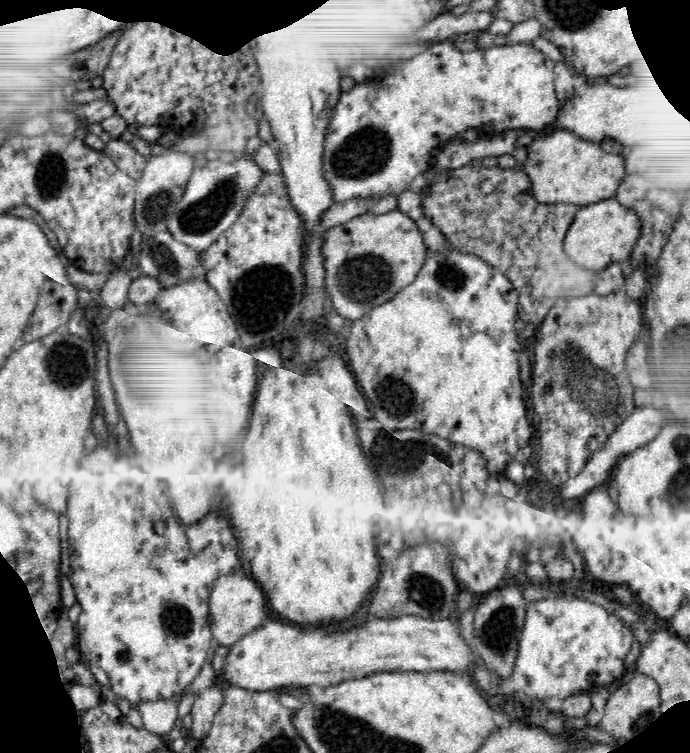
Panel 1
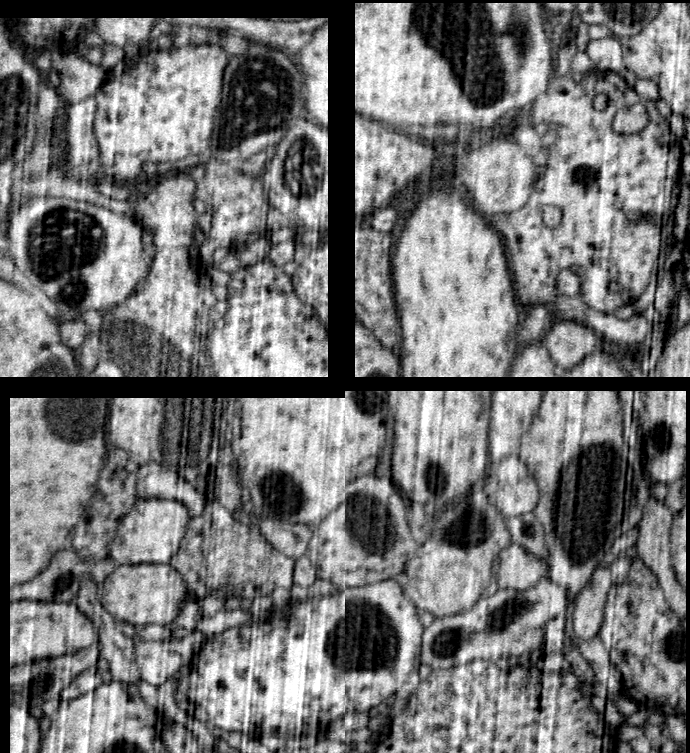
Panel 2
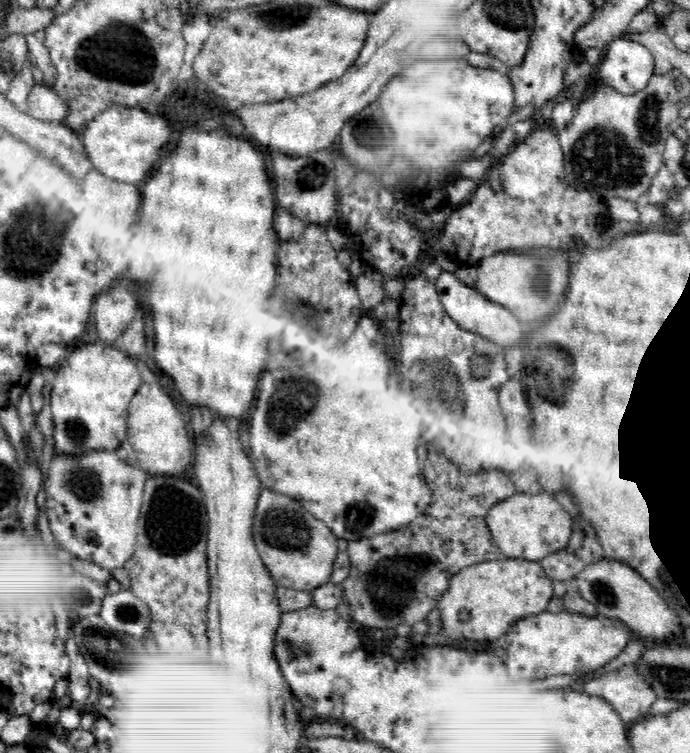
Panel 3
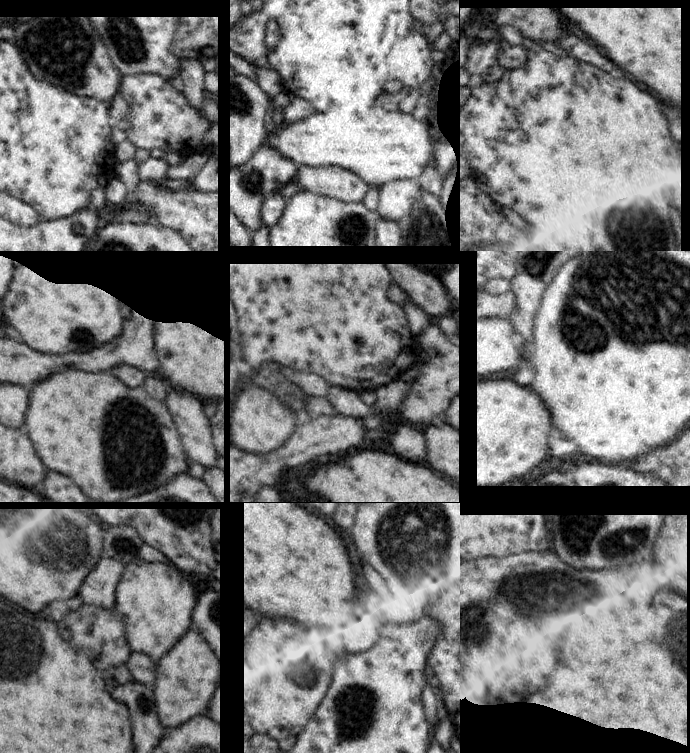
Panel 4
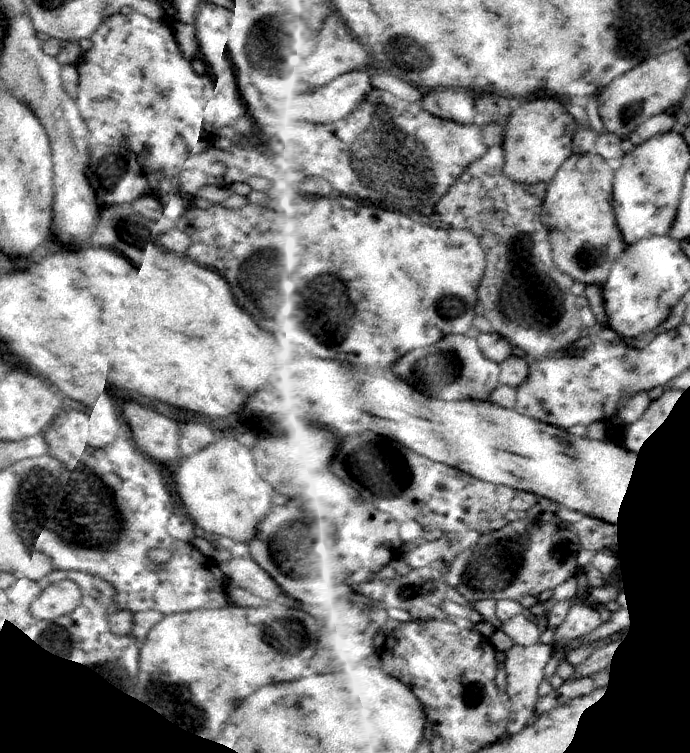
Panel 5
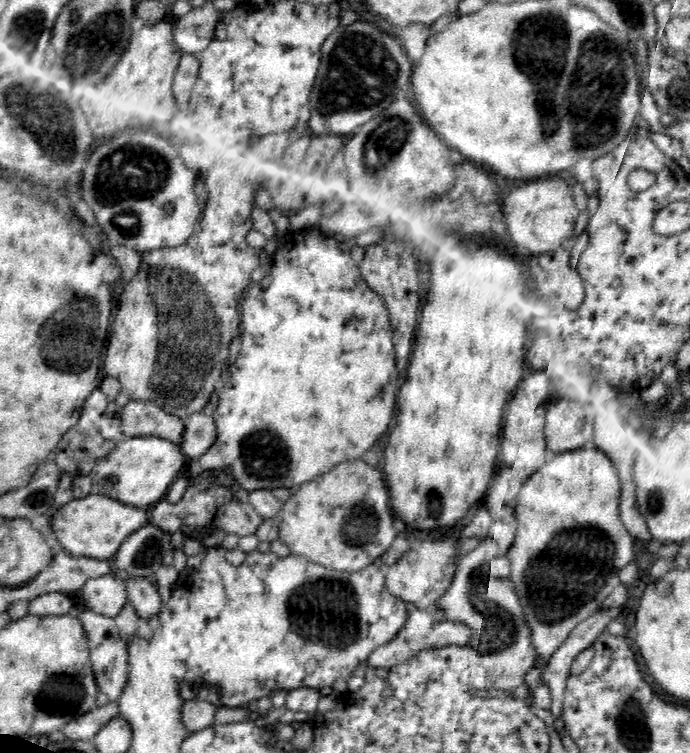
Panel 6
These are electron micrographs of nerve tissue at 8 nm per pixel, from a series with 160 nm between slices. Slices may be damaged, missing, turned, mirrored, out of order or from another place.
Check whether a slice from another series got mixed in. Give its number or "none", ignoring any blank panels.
none

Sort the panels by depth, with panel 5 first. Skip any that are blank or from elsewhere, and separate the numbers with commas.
5, 3, 1, 2, 6, 4

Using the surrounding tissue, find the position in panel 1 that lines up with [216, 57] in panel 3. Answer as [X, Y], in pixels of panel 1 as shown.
[363, 726]

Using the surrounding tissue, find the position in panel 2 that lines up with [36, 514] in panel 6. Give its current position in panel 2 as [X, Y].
[74, 591]

